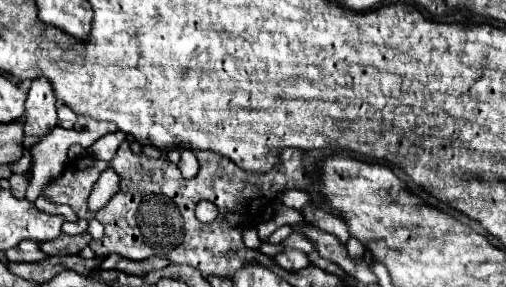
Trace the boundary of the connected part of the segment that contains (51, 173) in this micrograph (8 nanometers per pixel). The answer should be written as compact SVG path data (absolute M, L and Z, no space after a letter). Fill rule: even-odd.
M92 120L90 124L86 124L82 130L66 130L66 128L62 128L62 126L56 126L48 136L44 136L40 142L36 142L34 146L32 146L32 150L30 150L30 154L32 154L32 180L30 180L30 186L28 186L28 190L26 190L26 200L30 200L30 202L34 202L38 196L40 196L40 192L46 188L46 184L48 182L52 182L52 180L56 180L62 172L64 172L64 164L66 164L66 152L68 152L68 148L72 146L72 144L80 144L80 146L84 146L84 148L88 148L88 146L92 146L98 138L102 138L102 136L106 136L106 134L110 134L110 132L116 132L118 128L114 128L114 124L112 122L96 122L96 120Z

